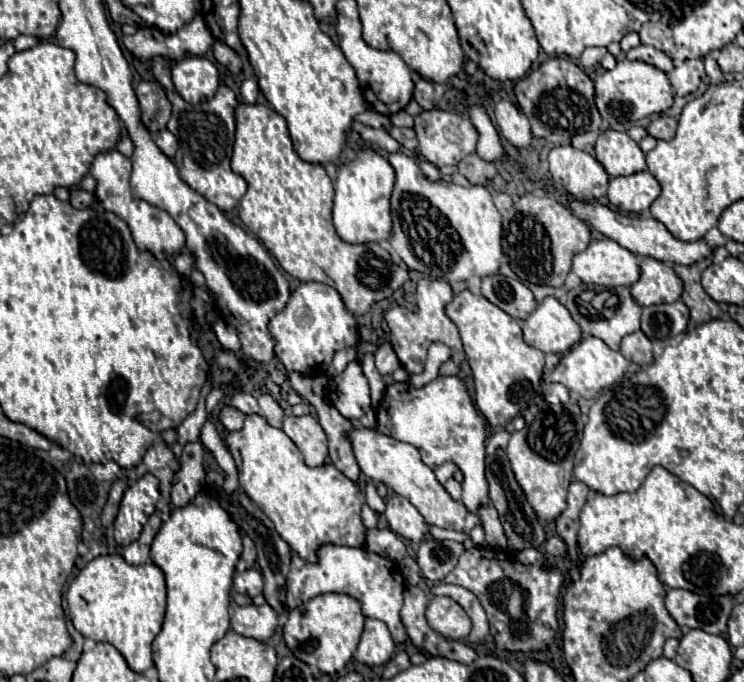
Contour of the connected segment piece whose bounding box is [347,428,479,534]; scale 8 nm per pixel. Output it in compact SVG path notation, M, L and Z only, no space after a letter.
M353 428L351 432L347 432L347 438L353 446L353 454L361 472L371 480L383 482L387 488L391 488L399 496L405 496L421 512L425 524L433 524L433 526L441 526L441 528L457 530L465 534L469 534L479 524L477 514L467 512L467 508L461 502L455 502L445 492L445 488L437 482L433 470L423 464L415 446L399 442L391 436L385 436L375 428Z

